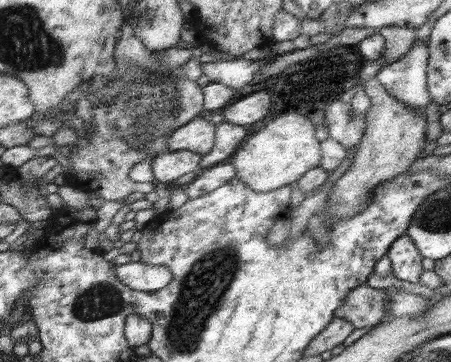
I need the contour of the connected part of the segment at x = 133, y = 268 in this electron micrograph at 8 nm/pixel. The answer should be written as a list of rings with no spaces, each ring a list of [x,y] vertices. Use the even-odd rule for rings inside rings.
[[[129,262],[126,265],[116,265],[115,276],[135,291],[159,291],[167,287],[173,279],[173,272],[165,265],[145,265],[139,262]]]

